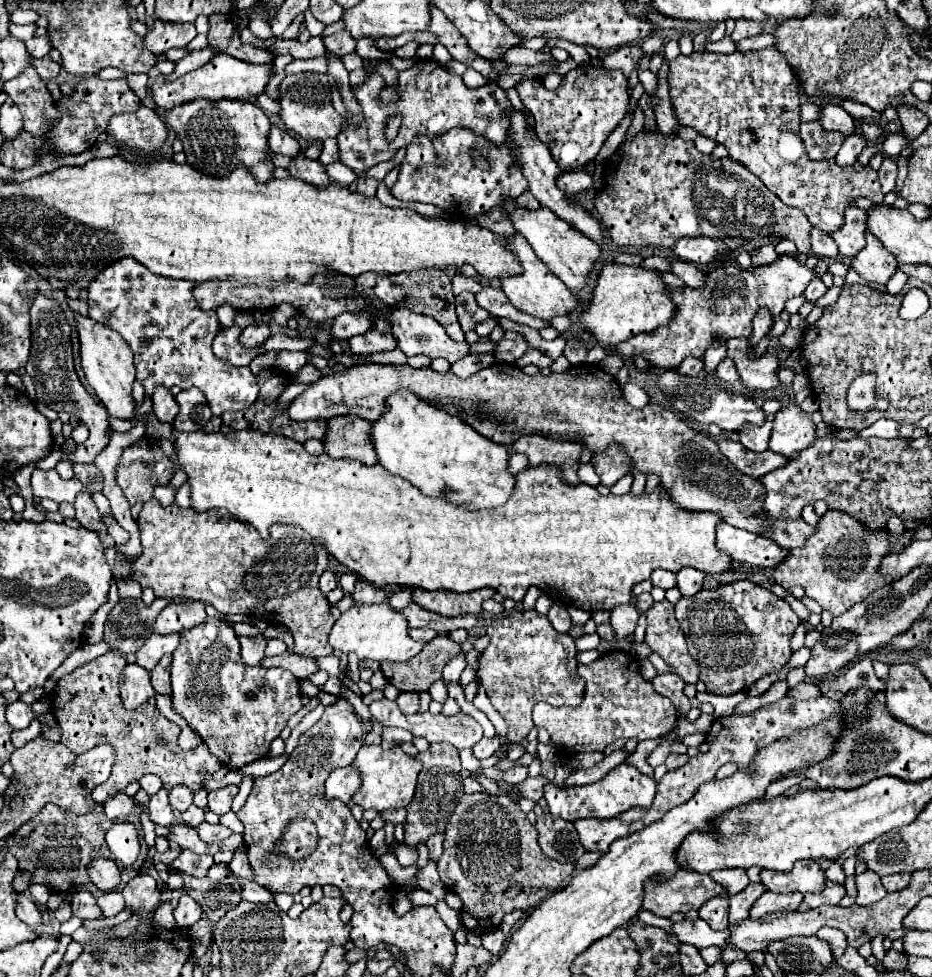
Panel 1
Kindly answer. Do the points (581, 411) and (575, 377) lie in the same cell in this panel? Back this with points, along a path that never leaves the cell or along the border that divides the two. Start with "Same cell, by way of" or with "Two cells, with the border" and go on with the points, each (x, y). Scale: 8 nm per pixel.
Same cell, by way of (578, 394)

